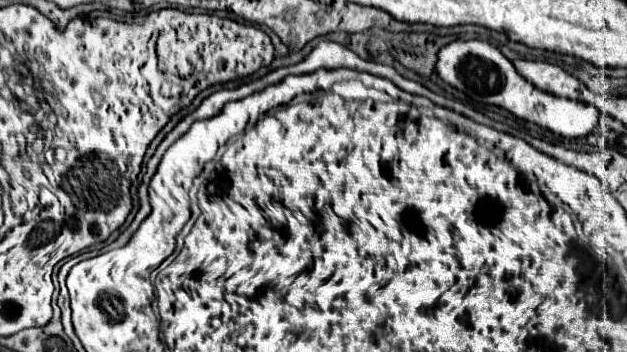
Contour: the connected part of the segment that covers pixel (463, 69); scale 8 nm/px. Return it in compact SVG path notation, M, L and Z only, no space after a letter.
M453 41L447 47L439 51L439 61L437 61L437 73L439 77L453 85L455 89L463 91L471 99L479 103L489 103L507 109L515 117L535 123L543 129L549 129L551 133L557 133L561 137L577 139L577 137L587 137L593 133L599 125L599 109L587 103L571 101L571 99L561 99L551 93L545 93L537 87L533 87L527 79L523 79L513 63L491 43L487 41Z

